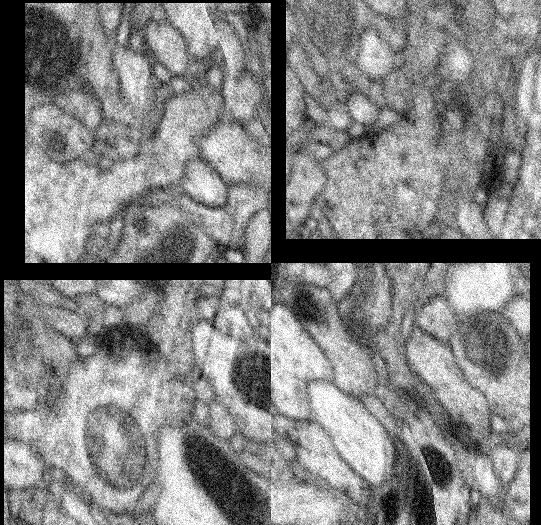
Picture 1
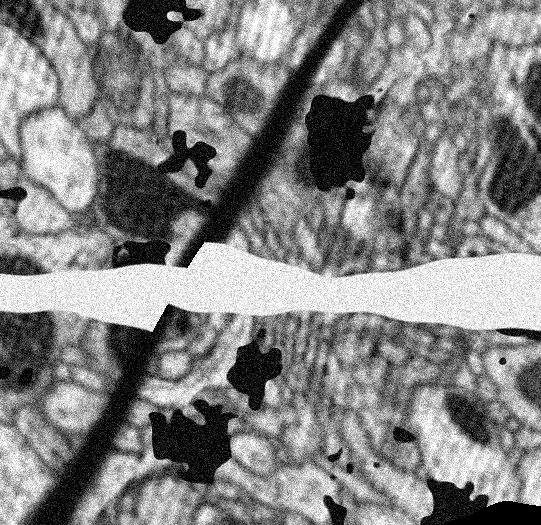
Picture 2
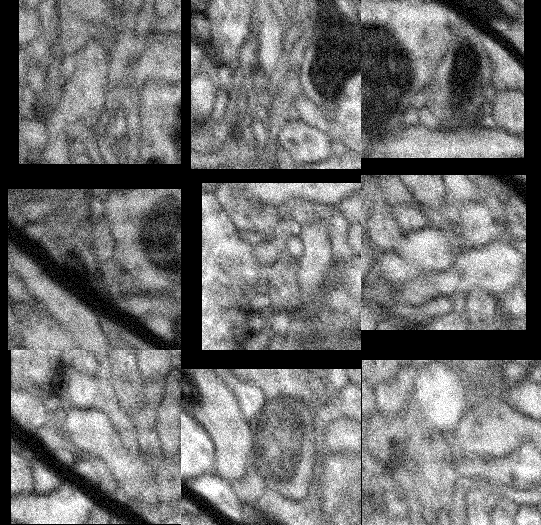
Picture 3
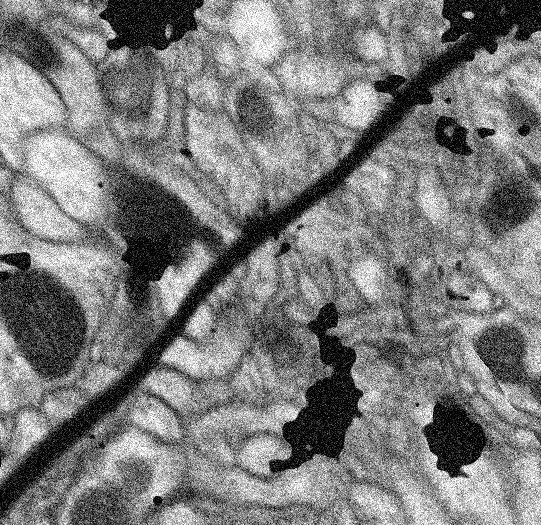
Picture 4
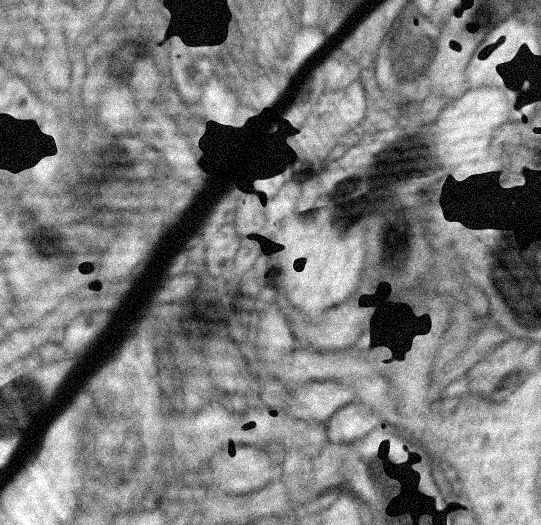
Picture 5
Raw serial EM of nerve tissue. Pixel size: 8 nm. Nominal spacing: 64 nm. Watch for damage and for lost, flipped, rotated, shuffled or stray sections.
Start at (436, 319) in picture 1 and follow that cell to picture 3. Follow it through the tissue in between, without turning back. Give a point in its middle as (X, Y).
(340, 434)

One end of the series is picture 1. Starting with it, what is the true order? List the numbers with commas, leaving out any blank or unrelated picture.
1, 5, 4, 2, 3

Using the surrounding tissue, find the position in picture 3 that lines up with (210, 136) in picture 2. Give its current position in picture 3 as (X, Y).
(366, 501)

